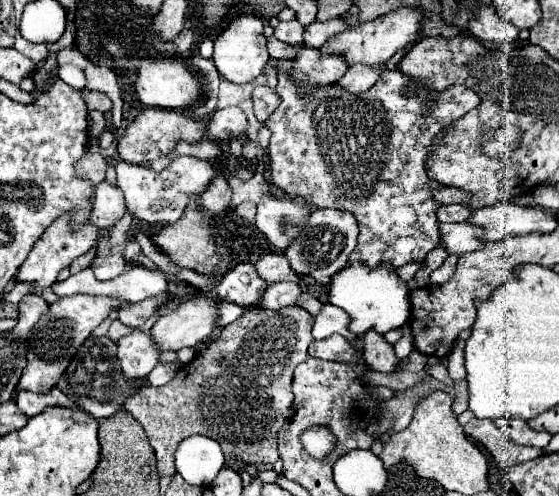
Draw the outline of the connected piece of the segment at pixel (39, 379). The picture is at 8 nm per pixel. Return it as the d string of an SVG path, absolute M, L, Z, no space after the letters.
M69 296L59 298L55 304L49 304L49 312L39 320L35 330L29 334L27 342L27 366L19 380L17 388L29 392L49 392L61 374L65 372L75 350L85 342L85 338L93 332L101 320L109 316L111 310L117 310L123 300L117 298L91 298L91 296Z

